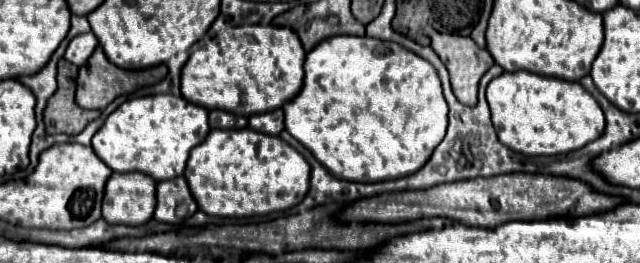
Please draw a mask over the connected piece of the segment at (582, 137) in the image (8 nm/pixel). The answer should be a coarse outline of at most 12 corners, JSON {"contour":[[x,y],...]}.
{"contour":[[529,71],[487,87],[503,145],[563,155],[605,127],[579,85]]}

